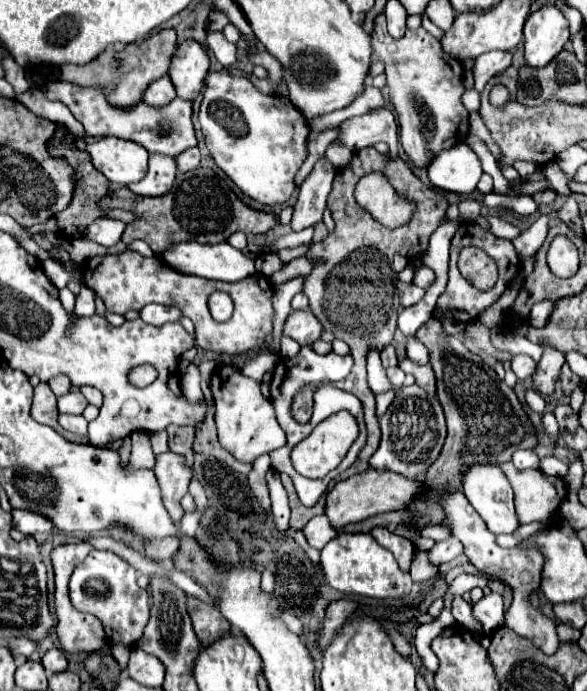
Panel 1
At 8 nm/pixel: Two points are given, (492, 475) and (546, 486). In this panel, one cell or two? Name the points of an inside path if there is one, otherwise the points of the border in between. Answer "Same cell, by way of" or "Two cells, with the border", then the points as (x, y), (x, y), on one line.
Two cells, with the border (501, 466), (514, 492), (514, 505), (519, 525)

